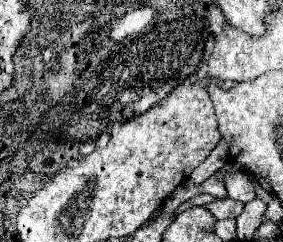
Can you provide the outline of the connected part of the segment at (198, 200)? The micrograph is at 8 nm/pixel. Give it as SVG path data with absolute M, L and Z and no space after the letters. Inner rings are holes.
M200 194L197 195L190 200L186 201L182 204L175 212L175 217L178 216L183 211L187 210L188 208L195 207L195 206L204 206L210 202L215 201L217 198L213 197L209 194Z

